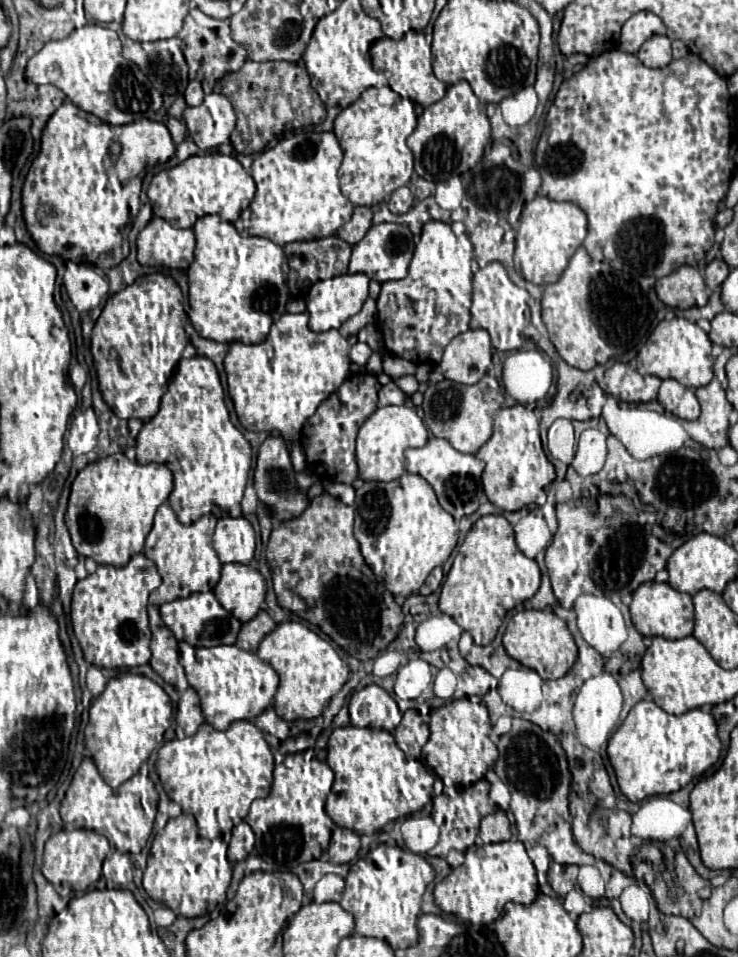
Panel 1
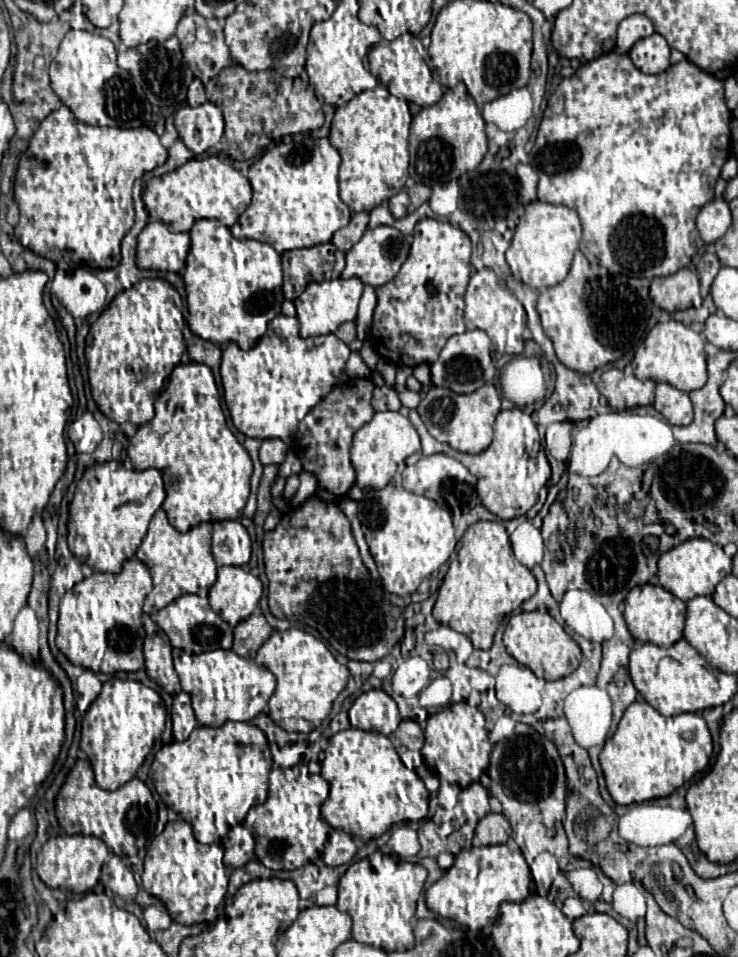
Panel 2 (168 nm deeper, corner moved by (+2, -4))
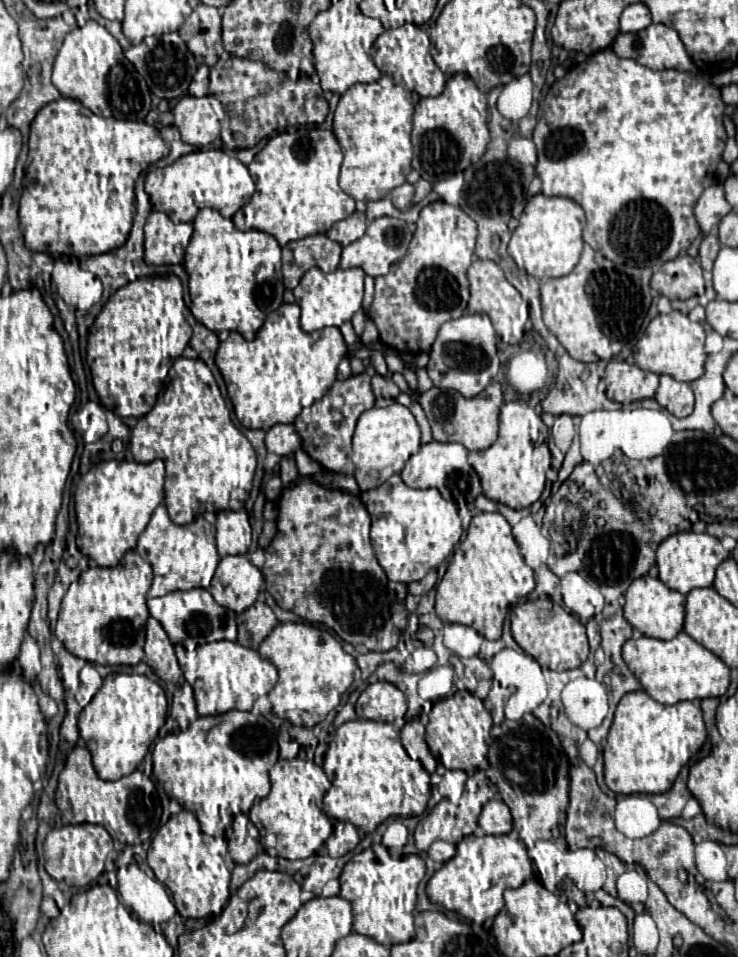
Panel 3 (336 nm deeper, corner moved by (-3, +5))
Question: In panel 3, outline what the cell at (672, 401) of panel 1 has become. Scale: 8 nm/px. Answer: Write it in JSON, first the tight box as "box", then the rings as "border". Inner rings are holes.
{"box":[656,375,694,417],"border":[[[660,375],[656,401],[666,407],[674,417],[688,417],[694,411],[694,393],[690,383],[676,381],[670,375]]]}

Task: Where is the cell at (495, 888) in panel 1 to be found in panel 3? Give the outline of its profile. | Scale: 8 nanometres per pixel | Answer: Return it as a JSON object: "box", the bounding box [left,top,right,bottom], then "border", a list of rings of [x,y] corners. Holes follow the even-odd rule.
{"box":[426,835,532,925],"border":[[[470,835],[456,845],[456,855],[432,875],[426,885],[426,893],[430,901],[440,903],[465,919],[482,925],[490,917],[496,917],[504,907],[502,893],[506,889],[520,887],[530,877],[532,861],[518,839],[512,839],[510,835]]]}

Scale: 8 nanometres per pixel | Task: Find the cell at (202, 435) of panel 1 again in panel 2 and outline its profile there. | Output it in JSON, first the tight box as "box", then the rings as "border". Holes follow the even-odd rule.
{"box":[127,362,253,532],"border":[[[191,362],[173,368],[167,388],[155,402],[155,418],[137,428],[127,454],[135,470],[157,468],[163,472],[167,484],[163,510],[179,532],[187,532],[199,522],[235,520],[249,498],[253,464],[247,450],[225,426],[215,378],[205,364]],[[171,476],[179,480],[179,490],[169,486]]]}

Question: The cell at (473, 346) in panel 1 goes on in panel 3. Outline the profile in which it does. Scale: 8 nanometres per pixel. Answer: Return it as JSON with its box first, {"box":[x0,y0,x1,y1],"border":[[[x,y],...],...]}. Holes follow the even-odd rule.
{"box":[426,315,500,397],"border":[[[462,315],[460,319],[452,319],[446,325],[442,325],[436,343],[430,351],[430,361],[426,365],[426,371],[436,387],[442,389],[456,389],[464,397],[478,395],[498,373],[500,361],[496,353],[496,335],[494,327],[490,323],[488,315]]]}

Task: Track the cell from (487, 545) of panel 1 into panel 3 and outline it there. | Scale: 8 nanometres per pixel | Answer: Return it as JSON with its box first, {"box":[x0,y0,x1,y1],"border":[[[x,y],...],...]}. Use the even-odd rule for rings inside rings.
{"box":[436,513,536,641],"border":[[[480,513],[472,519],[468,533],[453,553],[452,563],[448,565],[446,575],[436,587],[436,615],[448,623],[474,627],[480,635],[494,641],[502,635],[502,623],[510,605],[516,605],[516,601],[534,591],[534,587],[536,587],[534,571],[526,565],[524,557],[520,555],[508,521],[500,513]]]}

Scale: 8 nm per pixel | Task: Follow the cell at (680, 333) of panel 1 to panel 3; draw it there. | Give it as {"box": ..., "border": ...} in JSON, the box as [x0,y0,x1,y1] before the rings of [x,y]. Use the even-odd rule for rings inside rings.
{"box":[634,311,706,381],"border":[[[672,311],[668,315],[658,315],[650,321],[646,333],[634,347],[634,361],[642,371],[652,373],[666,373],[672,375],[678,381],[696,381],[704,375],[704,363],[706,363],[706,351],[704,351],[704,327],[700,323],[692,323],[688,315],[680,311]]]}

